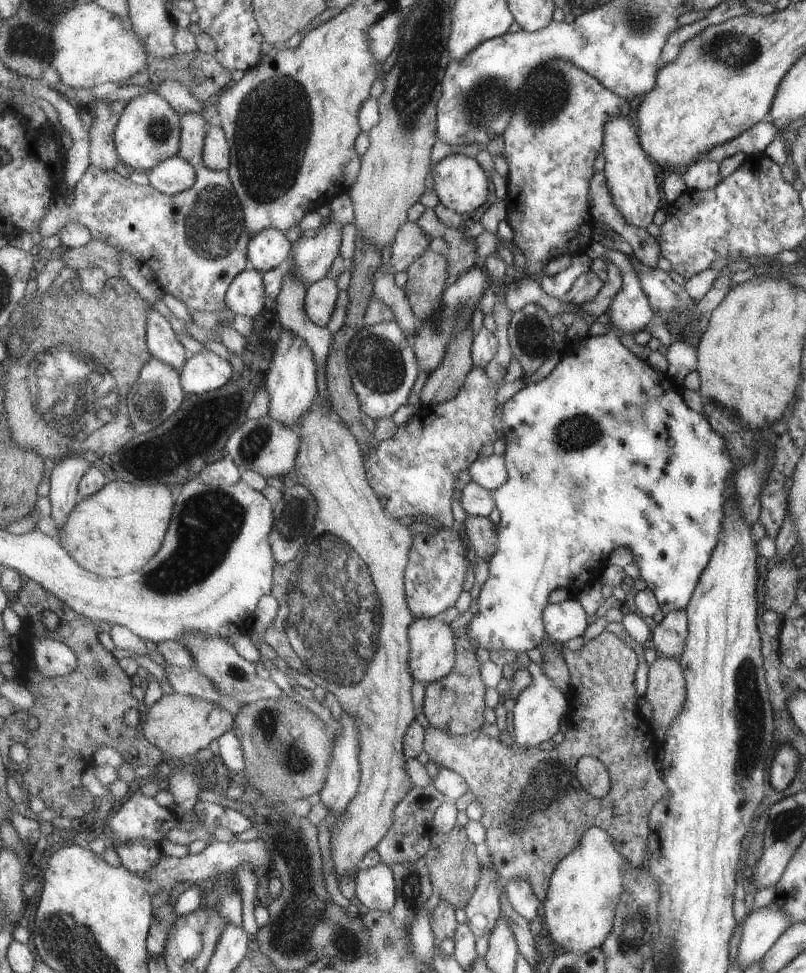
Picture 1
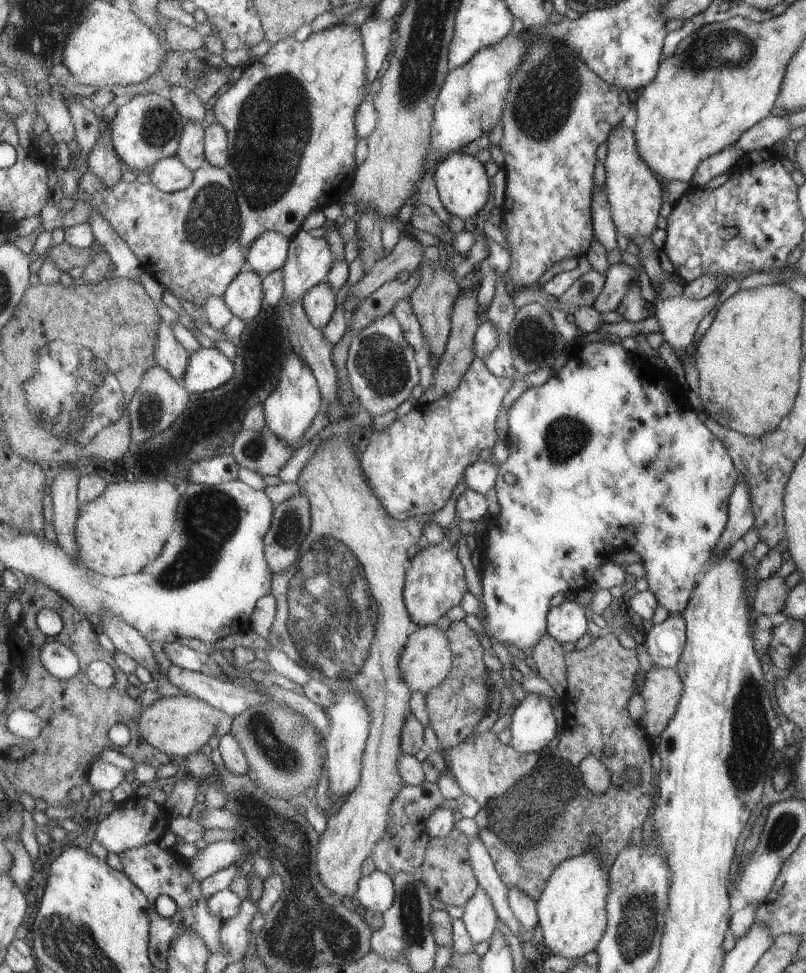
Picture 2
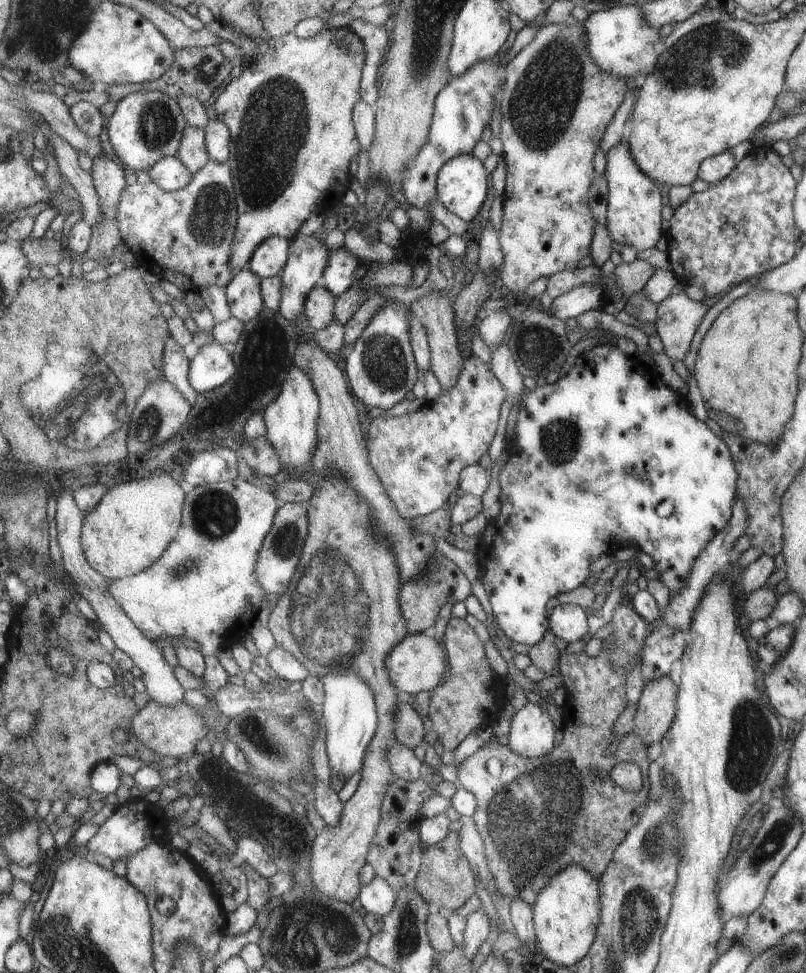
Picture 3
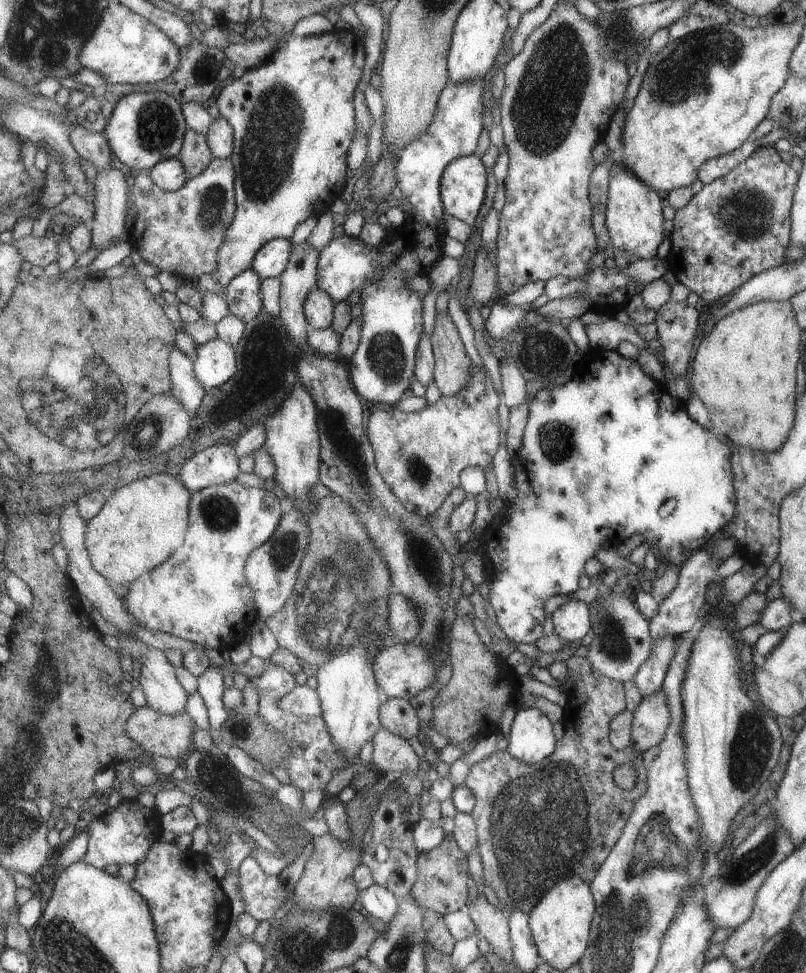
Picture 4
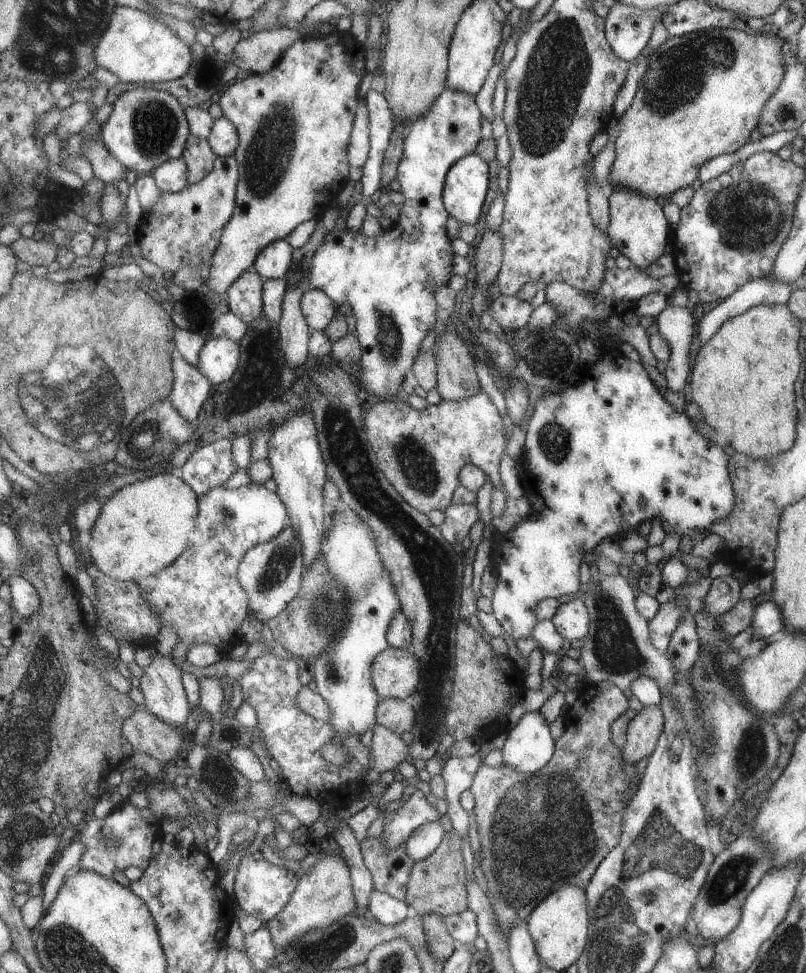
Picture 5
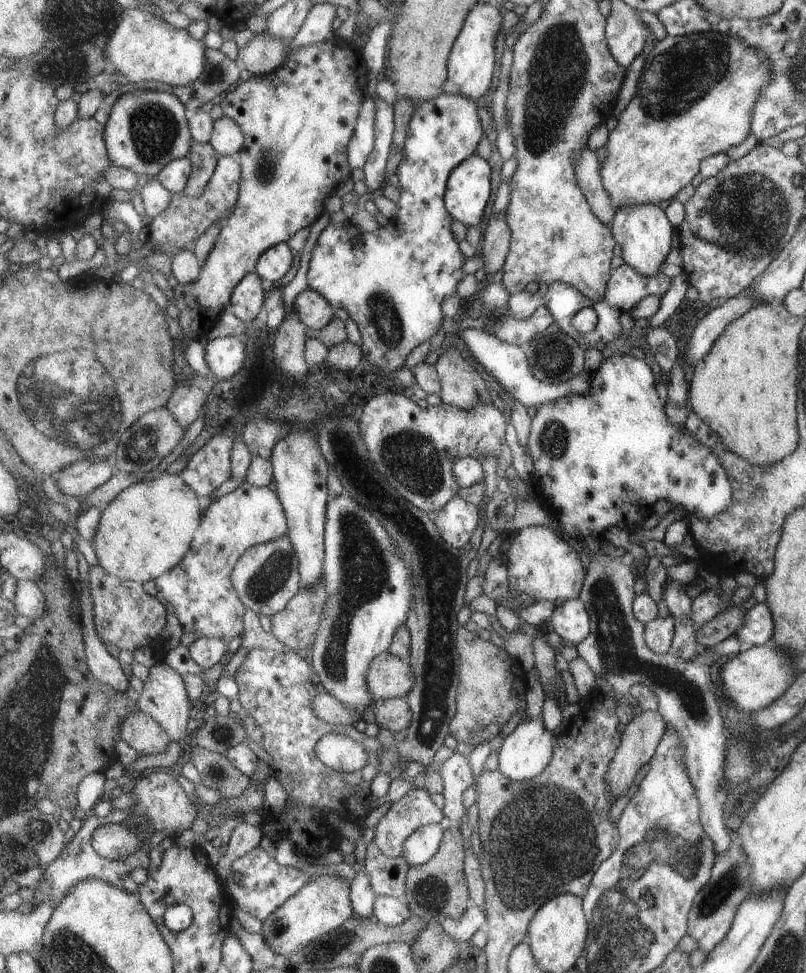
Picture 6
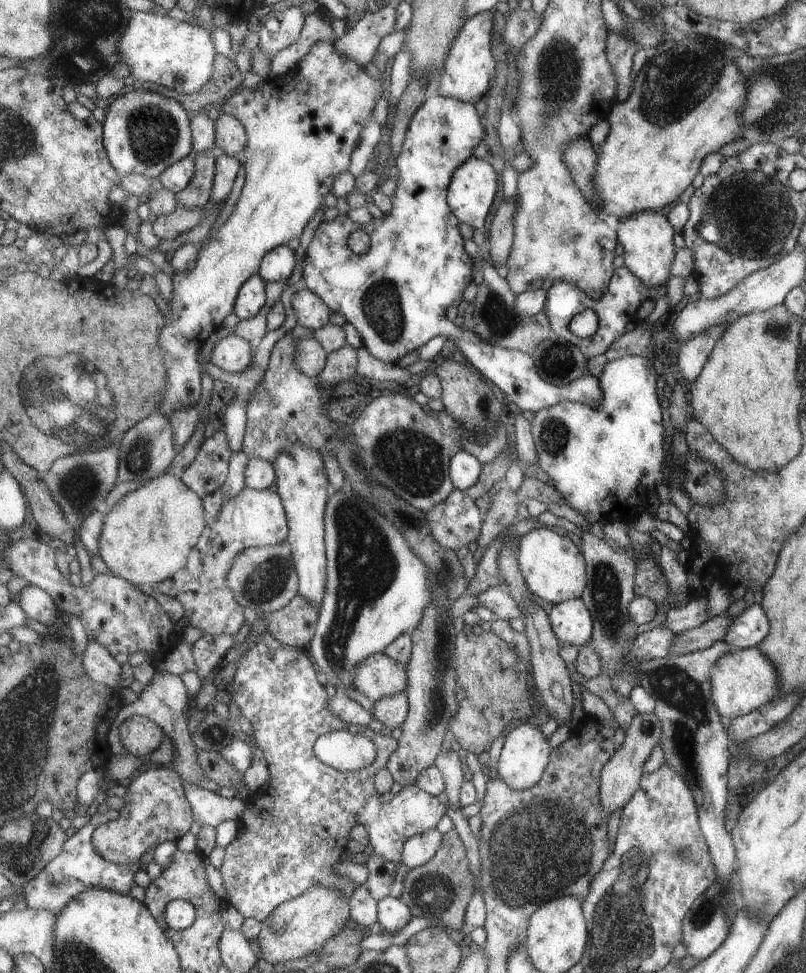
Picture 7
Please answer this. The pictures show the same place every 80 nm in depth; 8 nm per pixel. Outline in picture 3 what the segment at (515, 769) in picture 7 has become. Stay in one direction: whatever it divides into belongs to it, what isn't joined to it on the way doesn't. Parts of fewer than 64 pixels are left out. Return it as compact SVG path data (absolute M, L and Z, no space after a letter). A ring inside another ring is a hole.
M528 701L511 720L508 745L524 757L540 757L555 748L555 730L555 722L547 708Z

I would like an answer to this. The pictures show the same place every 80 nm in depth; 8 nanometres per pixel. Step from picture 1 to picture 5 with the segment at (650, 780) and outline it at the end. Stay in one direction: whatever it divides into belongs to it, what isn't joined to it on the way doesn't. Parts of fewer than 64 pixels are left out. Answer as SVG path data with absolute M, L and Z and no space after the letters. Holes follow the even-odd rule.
M601 681L598 683L589 683L584 687L580 687L575 694L572 695L571 702L564 708L563 717L565 720L565 731L556 740L556 751L553 758L539 772L524 773L517 769L511 769L507 763L501 763L499 766L481 765L472 784L473 792L476 796L475 820L477 820L477 830L479 841L481 844L481 868L486 878L487 893L490 896L493 908L498 916L501 928L510 938L512 924L521 919L529 920L532 912L545 900L552 892L560 889L562 886L572 884L586 888L592 882L593 875L604 858L615 848L621 840L624 822L624 814L631 804L632 798L629 798L627 792L631 788L640 785L642 779L639 779L637 765L629 764L624 761L624 752L613 744L611 738L611 726L613 722L624 712L629 710L629 700L625 696L624 690L615 685L613 681Z

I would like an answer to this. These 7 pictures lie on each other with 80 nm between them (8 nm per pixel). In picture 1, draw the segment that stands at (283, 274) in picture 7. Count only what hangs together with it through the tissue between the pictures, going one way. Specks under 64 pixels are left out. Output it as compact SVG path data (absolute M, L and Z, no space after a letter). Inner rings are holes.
M269 227L258 232L251 240L248 248L249 261L254 268L266 273L272 268L285 264L290 258L293 248L285 231Z

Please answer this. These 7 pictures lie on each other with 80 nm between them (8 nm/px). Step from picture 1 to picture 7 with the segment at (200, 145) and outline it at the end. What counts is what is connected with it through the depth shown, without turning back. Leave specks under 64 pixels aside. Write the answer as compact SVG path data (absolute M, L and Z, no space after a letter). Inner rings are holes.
M213 151L194 154L196 158L195 176L177 194L179 206L200 211L209 202L215 182L217 155Z

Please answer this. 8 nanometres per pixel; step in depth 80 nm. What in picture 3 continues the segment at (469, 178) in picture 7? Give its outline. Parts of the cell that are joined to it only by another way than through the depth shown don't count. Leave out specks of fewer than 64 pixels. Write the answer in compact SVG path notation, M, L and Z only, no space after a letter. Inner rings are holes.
M473 154L448 160L439 171L438 200L451 212L471 222L489 192L489 172L484 161Z

